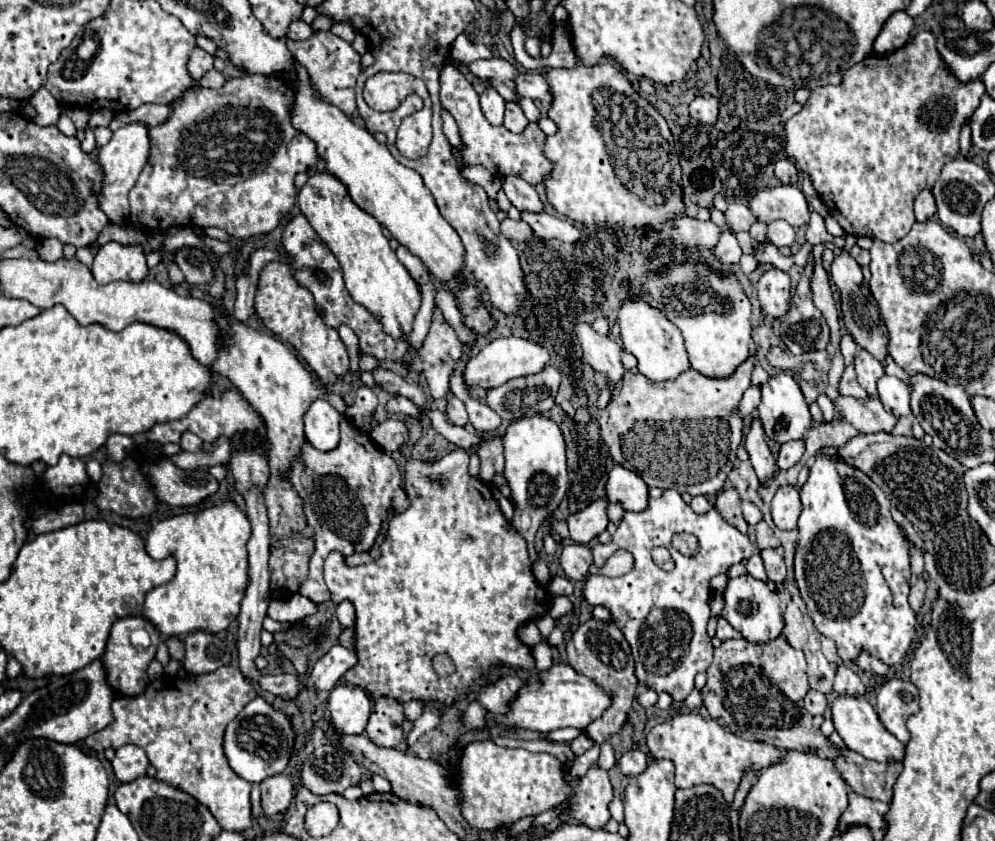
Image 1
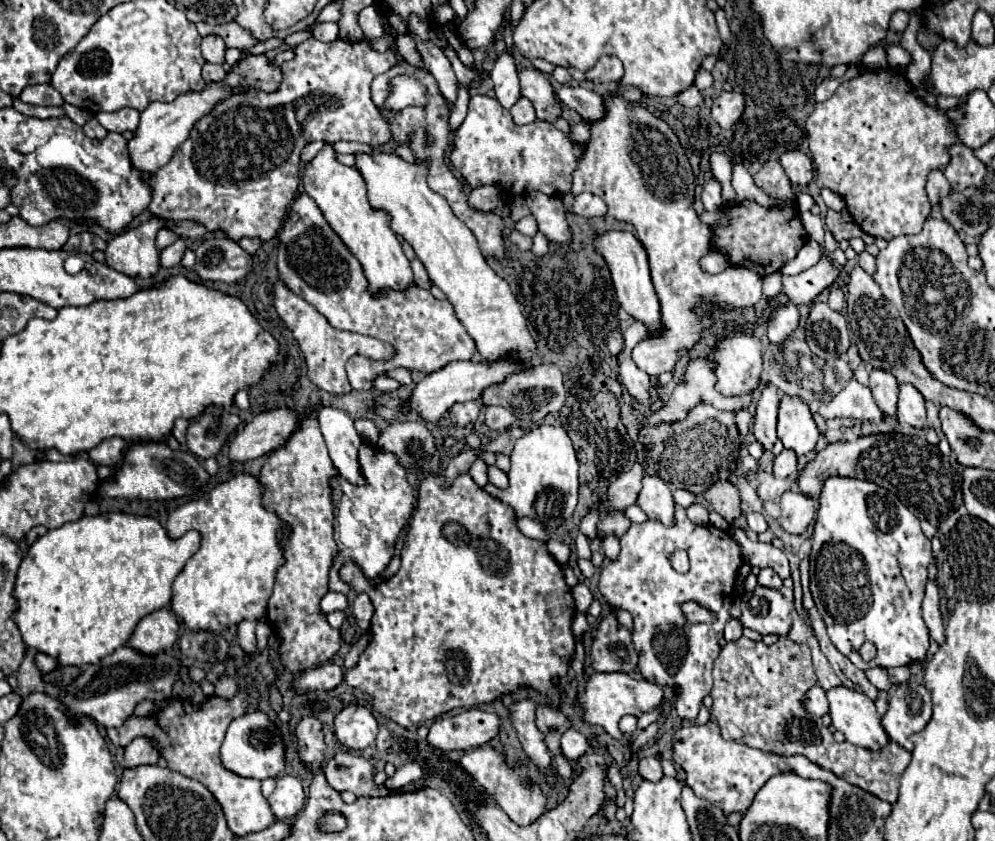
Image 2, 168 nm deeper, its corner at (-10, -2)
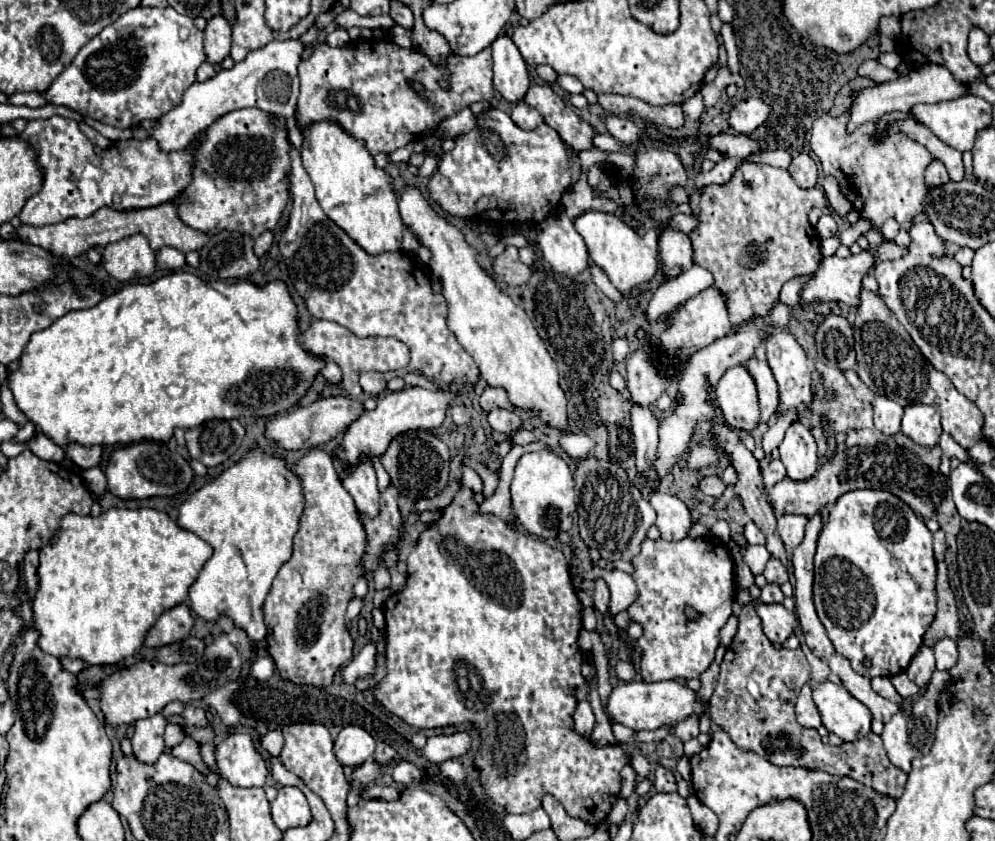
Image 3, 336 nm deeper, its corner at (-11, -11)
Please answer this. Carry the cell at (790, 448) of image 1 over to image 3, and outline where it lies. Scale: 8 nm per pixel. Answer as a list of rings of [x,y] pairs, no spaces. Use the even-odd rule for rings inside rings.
[[[770,461],[764,469],[762,469],[762,477],[764,477],[764,487],[772,487],[776,485],[780,479],[786,477],[786,471],[784,471],[784,465],[778,461]]]

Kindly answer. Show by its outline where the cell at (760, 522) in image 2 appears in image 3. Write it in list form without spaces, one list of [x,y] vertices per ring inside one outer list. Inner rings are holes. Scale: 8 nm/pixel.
[[[752,521],[746,523],[746,527],[744,527],[744,537],[746,537],[746,541],[748,541],[750,545],[764,545],[764,543],[766,543],[762,531],[760,531]]]

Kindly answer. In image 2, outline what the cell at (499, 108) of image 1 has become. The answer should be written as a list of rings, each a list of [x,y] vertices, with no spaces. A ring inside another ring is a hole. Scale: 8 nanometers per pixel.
[[[503,54],[497,58],[493,70],[491,70],[491,80],[495,84],[495,96],[497,102],[505,108],[511,110],[511,106],[521,98],[519,94],[519,78],[517,78],[517,66],[511,54]]]

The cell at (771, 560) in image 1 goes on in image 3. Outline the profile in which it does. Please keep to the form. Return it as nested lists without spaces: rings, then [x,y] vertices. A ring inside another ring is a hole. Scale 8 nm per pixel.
[[[770,559],[766,563],[766,569],[764,569],[764,577],[768,583],[776,583],[776,585],[784,585],[788,581],[788,571],[786,567],[778,561],[778,559]]]

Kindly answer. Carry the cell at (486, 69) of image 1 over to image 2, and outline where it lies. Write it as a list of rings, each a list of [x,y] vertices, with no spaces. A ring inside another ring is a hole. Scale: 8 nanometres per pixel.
[[[521,68],[519,82],[521,82],[521,96],[525,96],[533,102],[539,120],[553,122],[561,114],[561,108],[553,94],[553,88],[539,70]]]

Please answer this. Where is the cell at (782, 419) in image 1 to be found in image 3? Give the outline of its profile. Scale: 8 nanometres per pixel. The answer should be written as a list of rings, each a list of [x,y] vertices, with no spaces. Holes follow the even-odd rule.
[[[792,423],[782,441],[780,461],[786,467],[786,477],[794,481],[804,481],[816,475],[818,455],[812,433],[802,423]]]

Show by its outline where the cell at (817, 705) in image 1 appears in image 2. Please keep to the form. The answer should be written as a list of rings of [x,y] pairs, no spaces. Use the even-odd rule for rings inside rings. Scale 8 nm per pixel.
[[[813,686],[807,694],[805,694],[805,700],[803,700],[805,708],[815,714],[815,716],[825,716],[829,712],[829,702],[827,702],[827,696],[825,696],[825,690],[821,686]]]

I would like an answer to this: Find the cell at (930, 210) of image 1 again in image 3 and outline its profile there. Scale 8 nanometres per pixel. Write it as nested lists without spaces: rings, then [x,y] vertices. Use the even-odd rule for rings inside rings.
[[[934,159],[926,167],[926,185],[940,185],[940,183],[946,183],[948,179],[950,179],[948,171],[940,159]]]

